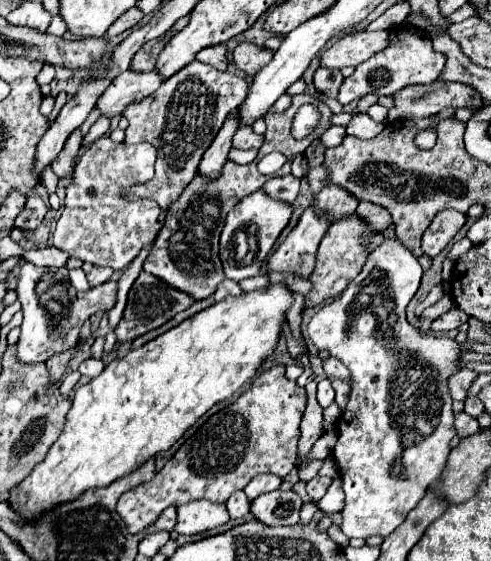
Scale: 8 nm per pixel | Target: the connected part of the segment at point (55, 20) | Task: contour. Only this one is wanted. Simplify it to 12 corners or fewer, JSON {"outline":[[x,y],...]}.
{"outline":[[52,16],[46,30],[49,34],[64,36],[68,32],[62,16]]}

